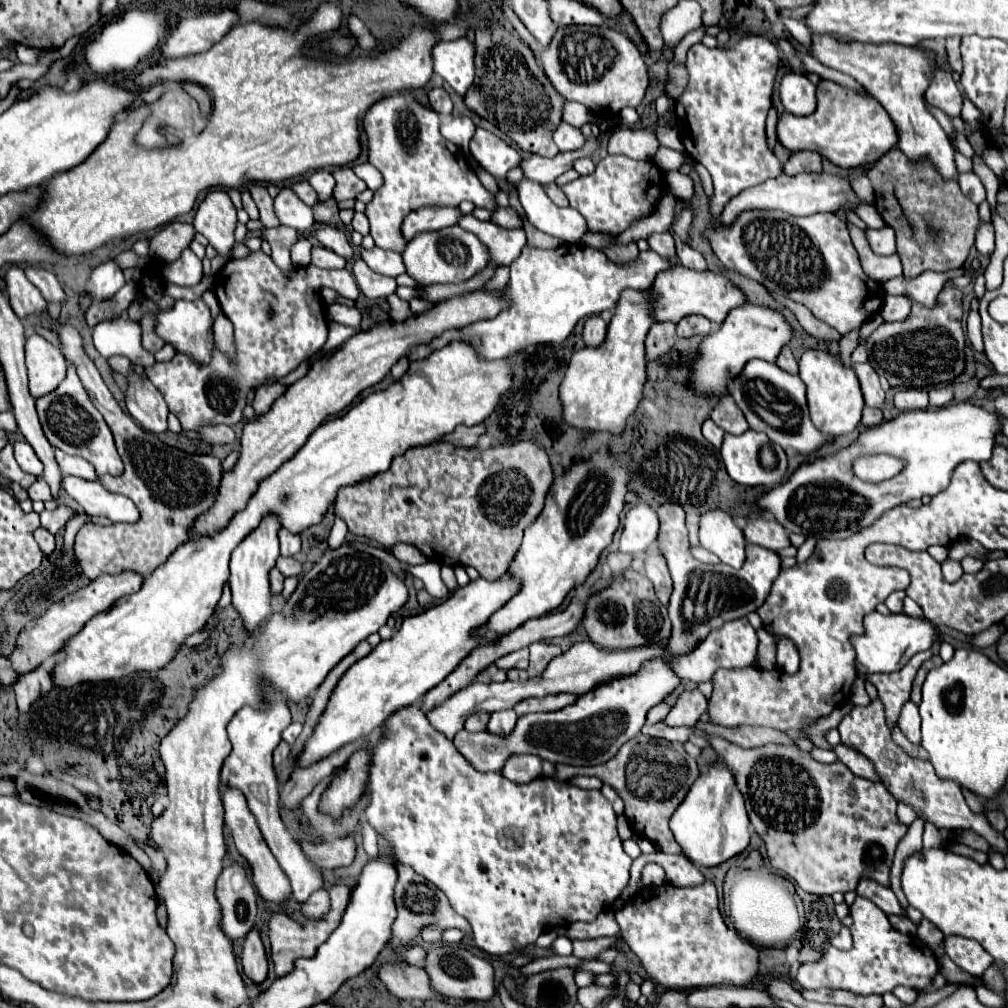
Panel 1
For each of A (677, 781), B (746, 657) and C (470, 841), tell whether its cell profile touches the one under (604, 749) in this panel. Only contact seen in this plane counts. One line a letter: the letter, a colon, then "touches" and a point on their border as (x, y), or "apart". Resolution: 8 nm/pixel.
A: touches (602, 762)
B: touches (674, 671)
C: touches (470, 762)

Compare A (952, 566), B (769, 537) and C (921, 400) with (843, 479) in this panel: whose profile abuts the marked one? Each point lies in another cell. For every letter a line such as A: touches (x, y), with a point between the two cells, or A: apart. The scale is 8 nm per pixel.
A: apart
B: touches (778, 523)
C: touches (915, 409)

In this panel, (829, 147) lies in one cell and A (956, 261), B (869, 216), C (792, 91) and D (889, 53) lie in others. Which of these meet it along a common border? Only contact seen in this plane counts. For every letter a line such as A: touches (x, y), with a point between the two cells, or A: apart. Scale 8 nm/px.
A: touches (880, 156)
B: apart
C: touches (806, 114)
D: touches (887, 114)

